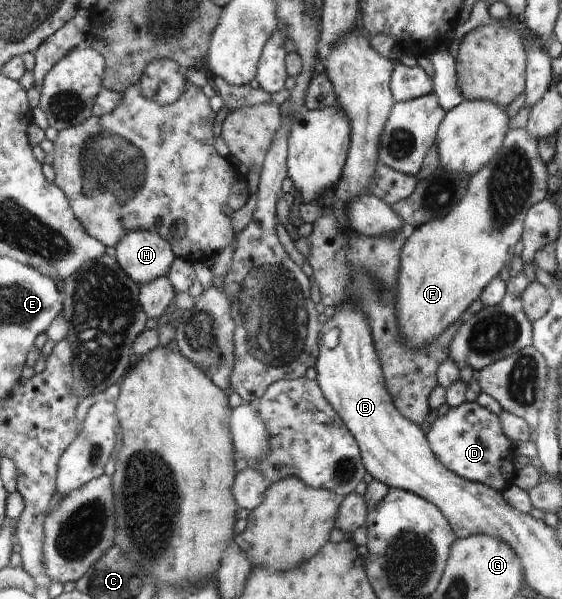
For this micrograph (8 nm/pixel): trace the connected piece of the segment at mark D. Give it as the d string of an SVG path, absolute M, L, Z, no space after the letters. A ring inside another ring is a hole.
M465 401L458 407L450 408L443 417L437 418L426 439L430 443L431 452L449 472L466 481L503 492L513 477L513 463L507 457L511 443L503 433L497 415L476 402Z

